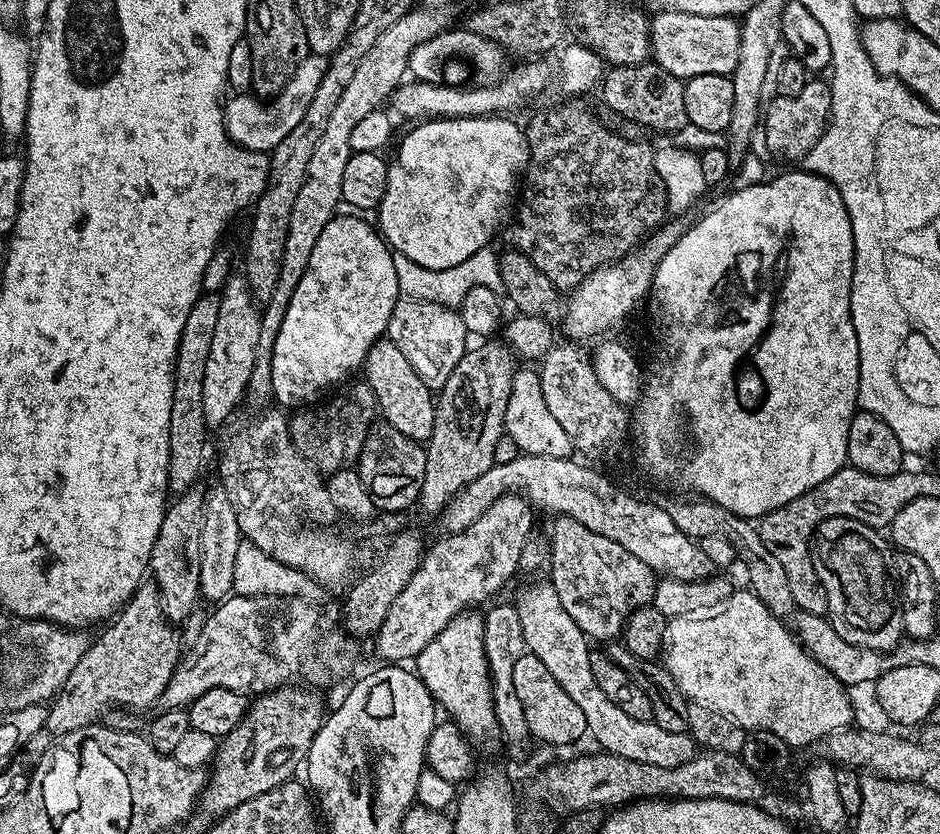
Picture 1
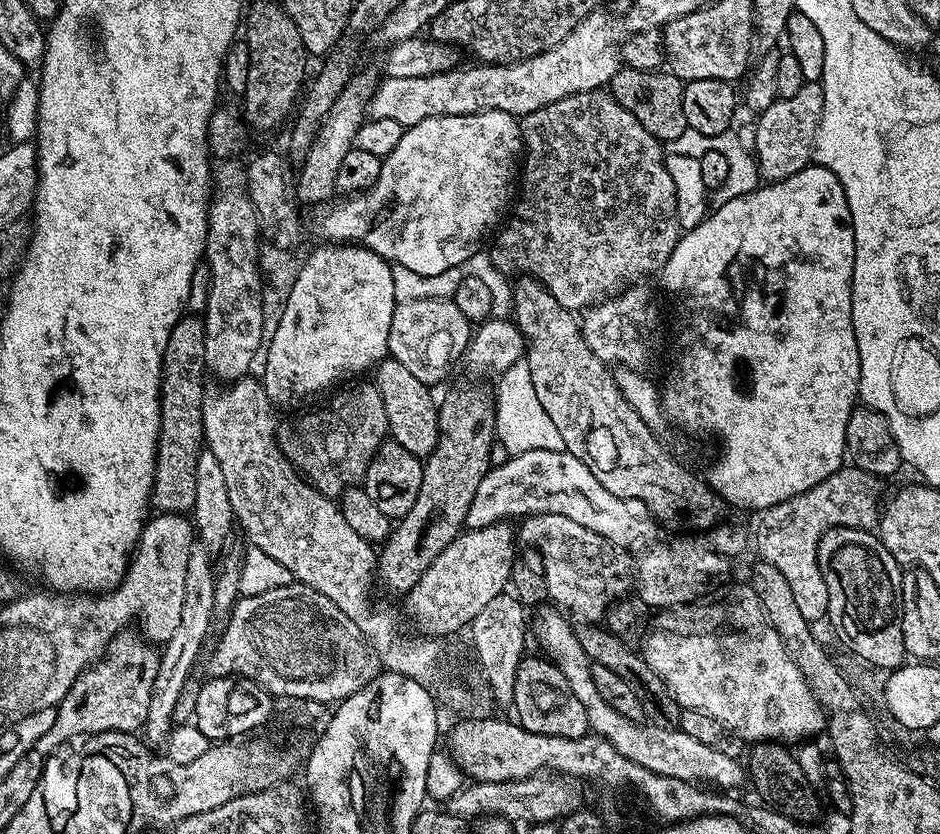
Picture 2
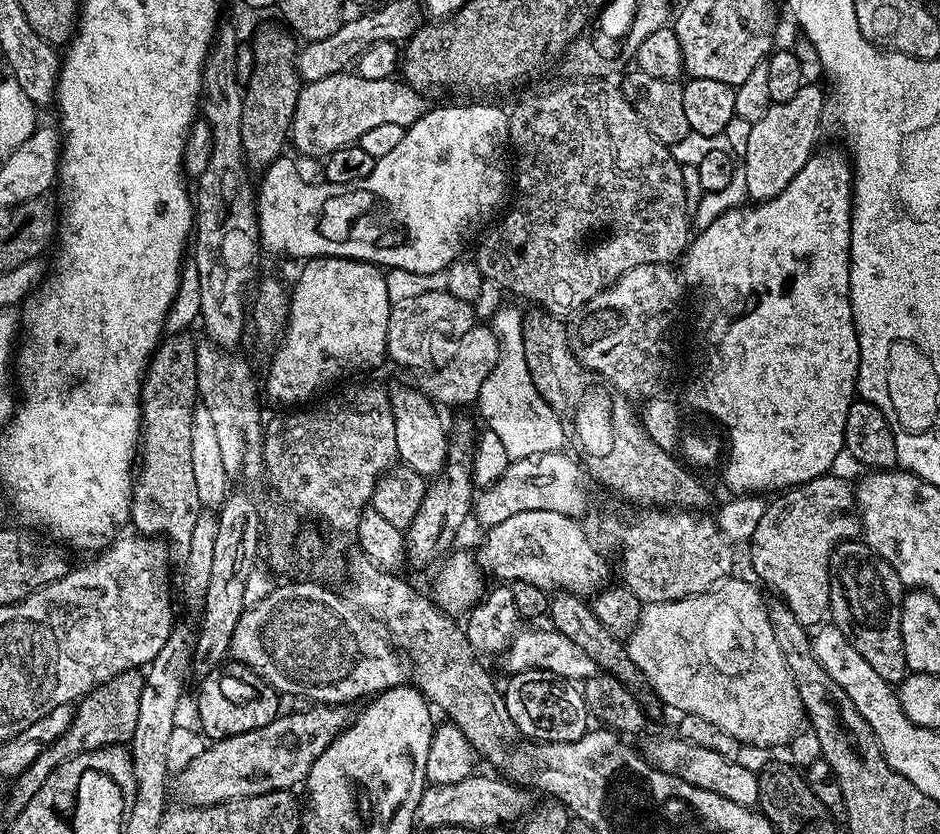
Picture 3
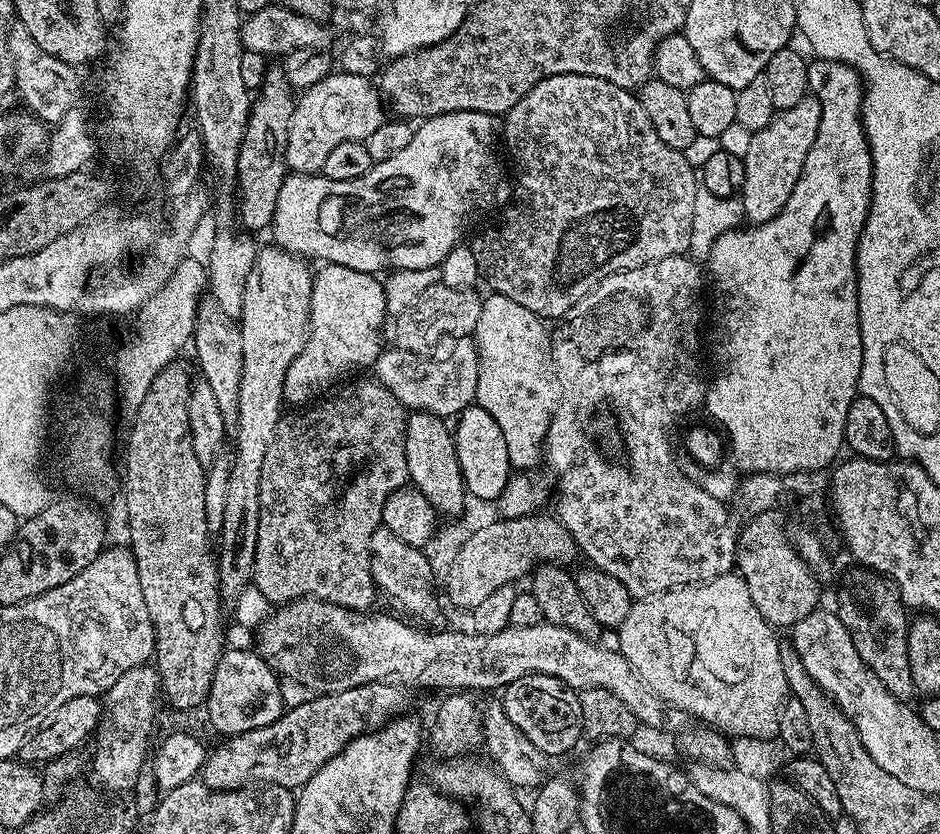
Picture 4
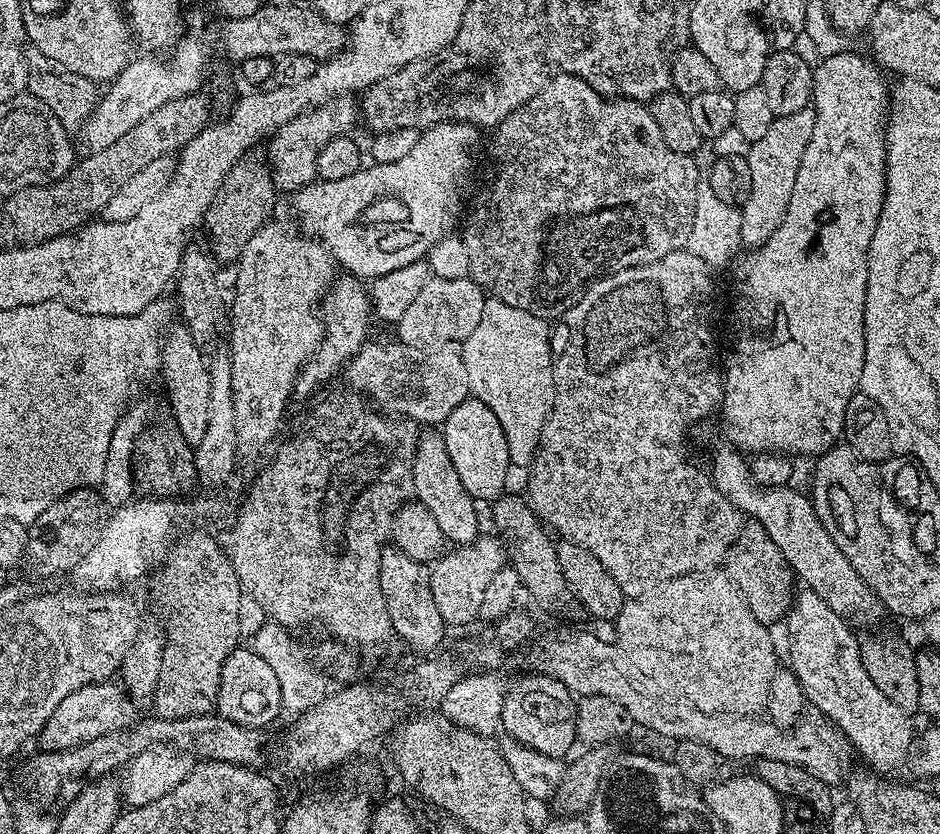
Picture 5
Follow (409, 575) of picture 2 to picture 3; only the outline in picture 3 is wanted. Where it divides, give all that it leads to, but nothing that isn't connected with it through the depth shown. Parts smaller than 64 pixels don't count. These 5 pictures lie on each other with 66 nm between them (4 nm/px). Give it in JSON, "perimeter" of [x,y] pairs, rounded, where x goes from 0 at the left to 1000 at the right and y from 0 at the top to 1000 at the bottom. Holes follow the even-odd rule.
{"perimeter":[[[489,504],[485,510],[480,510],[472,561],[452,584],[445,616],[440,616],[440,626],[436,626],[432,635],[432,671],[435,677],[451,681],[463,667],[471,668],[482,656],[480,652],[485,637],[500,624],[500,615],[504,609],[503,541],[504,520],[502,523],[501,506]]]}

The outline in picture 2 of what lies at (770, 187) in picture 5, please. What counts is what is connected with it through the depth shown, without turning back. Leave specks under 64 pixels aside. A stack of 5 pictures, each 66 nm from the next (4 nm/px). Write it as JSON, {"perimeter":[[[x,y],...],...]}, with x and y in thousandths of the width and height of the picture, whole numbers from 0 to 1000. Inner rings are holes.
{"perimeter":[[[856,100],[845,118],[827,118],[814,134],[807,135],[804,149],[804,177],[802,186],[804,198],[809,201],[810,217],[820,218],[835,216],[845,209],[854,206],[864,191],[864,171],[874,141],[874,122],[877,121],[877,106],[869,100]]]}

